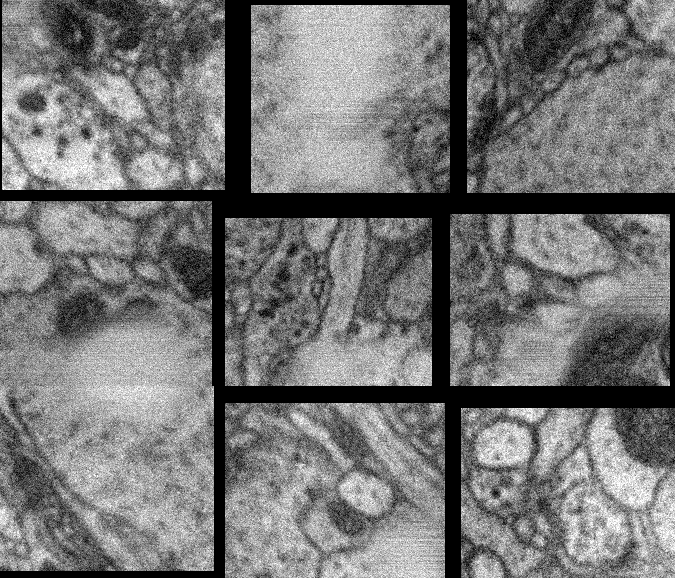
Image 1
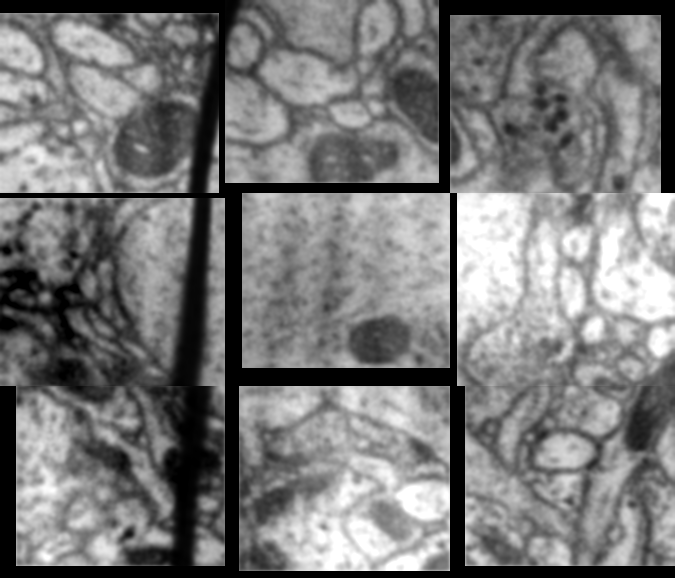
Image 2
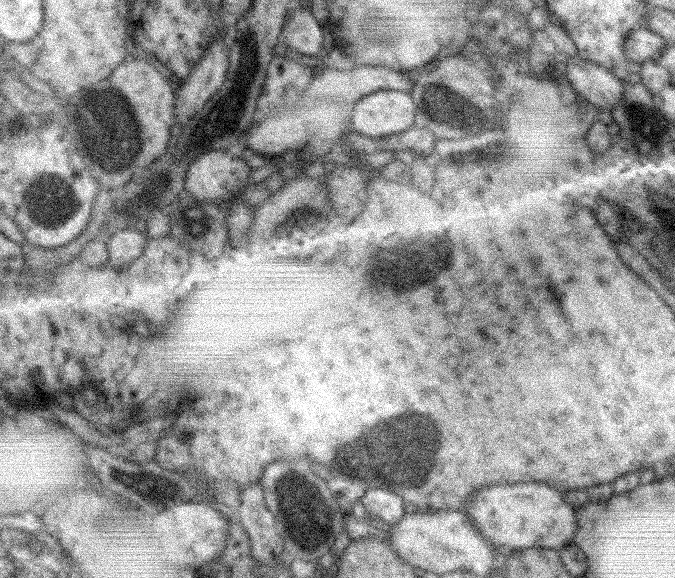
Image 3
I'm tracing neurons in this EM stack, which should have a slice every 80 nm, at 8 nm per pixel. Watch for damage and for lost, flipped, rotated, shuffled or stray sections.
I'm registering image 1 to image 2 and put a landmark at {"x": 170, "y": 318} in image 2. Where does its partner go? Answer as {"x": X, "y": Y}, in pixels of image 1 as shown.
{"x": 71, "y": 422}

